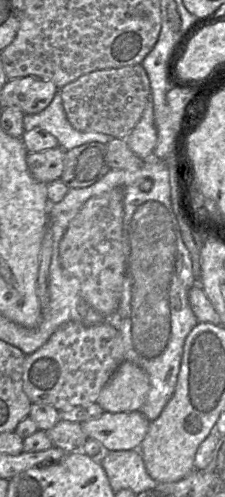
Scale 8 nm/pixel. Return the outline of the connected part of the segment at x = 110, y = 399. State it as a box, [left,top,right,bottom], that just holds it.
[96,361,150,412]

